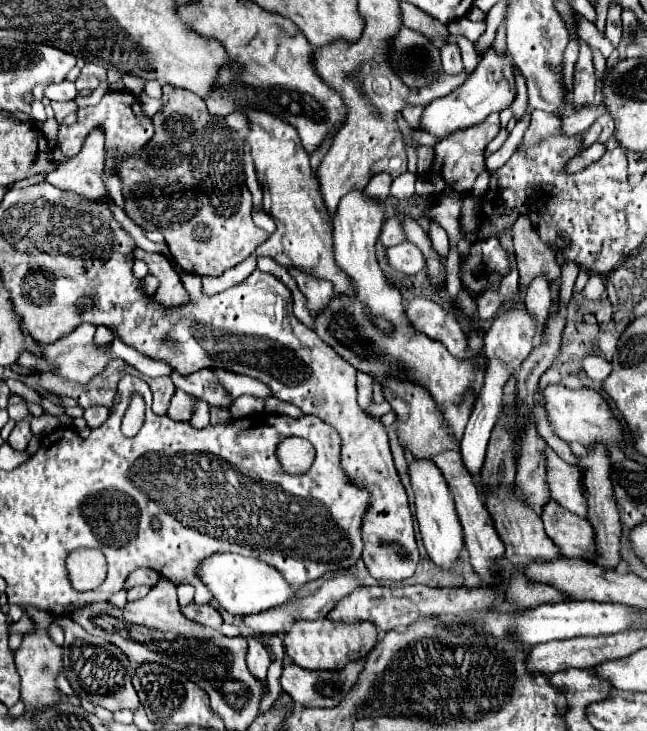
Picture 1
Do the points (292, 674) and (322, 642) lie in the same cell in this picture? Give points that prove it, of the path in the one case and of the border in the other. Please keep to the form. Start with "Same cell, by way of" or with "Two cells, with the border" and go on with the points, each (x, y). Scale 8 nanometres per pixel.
Two cells, with the border (290, 661), (305, 670), (335, 671), (345, 668), (351, 661), (365, 659)

